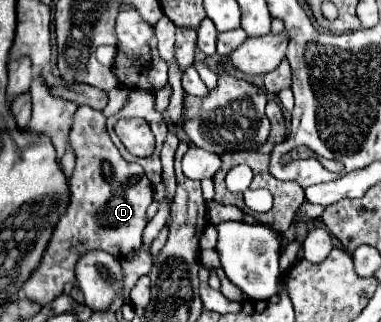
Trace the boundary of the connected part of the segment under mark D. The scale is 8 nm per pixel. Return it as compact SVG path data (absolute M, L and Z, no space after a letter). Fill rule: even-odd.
M79 106L71 126L69 144L75 150L77 164L71 174L71 202L67 212L55 226L41 266L25 282L23 292L39 306L51 304L63 294L65 284L75 284L75 266L79 258L91 250L103 250L117 258L125 258L143 246L143 230L147 226L147 208L153 202L153 186L139 164L127 162L105 128L105 114L91 106ZM103 162L113 164L111 178L103 174Z

